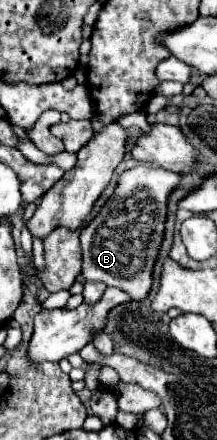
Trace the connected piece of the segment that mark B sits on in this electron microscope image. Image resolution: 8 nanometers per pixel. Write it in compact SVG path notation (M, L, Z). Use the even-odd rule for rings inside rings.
M138 164L130 170L124 170L118 180L112 196L104 202L102 210L84 226L82 240L82 276L86 280L100 280L106 286L126 290L134 300L142 300L152 290L154 262L158 258L164 224L168 216L168 196L180 186L180 174Z

